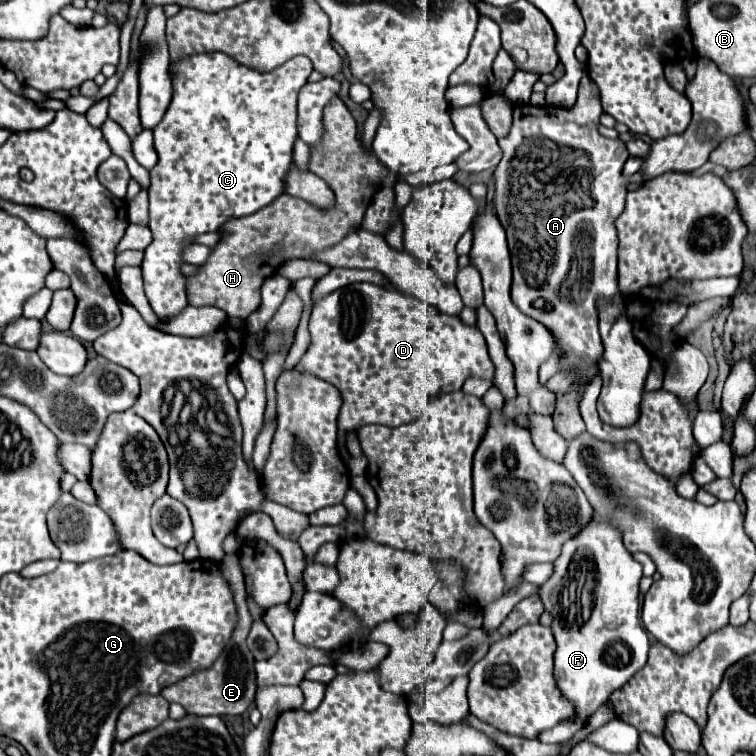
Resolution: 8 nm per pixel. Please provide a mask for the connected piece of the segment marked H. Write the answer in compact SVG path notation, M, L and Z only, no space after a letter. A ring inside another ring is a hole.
M336 96L326 108L324 108L324 136L322 136L322 144L320 144L320 154L318 160L312 162L310 170L320 176L334 192L336 200L334 200L334 208L328 208L328 216L320 216L320 208L314 208L312 204L308 204L306 200L290 196L283 193L278 196L272 204L264 206L262 210L244 216L244 218L232 218L228 220L218 232L222 232L222 240L212 248L210 258L198 268L198 272L190 278L186 278L186 294L188 294L188 304L190 306L216 306L220 310L224 310L228 314L228 318L240 318L246 320L252 312L258 310L260 306L260 286L262 286L262 276L268 278L272 276L280 262L296 258L296 256L310 256L322 248L334 246L338 244L338 240L342 240L348 232L360 228L362 218L366 208L370 206L374 194L378 192L378 188L390 184L394 186L394 174L390 170L386 170L376 156L370 152L366 152L360 144L360 138L356 136L356 120L352 118L352 114L348 112L348 108L344 106L344 102Z

